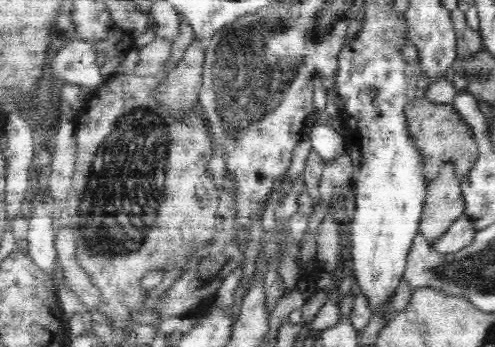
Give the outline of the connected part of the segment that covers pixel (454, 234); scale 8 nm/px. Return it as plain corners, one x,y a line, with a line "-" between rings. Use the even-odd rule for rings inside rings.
464,213
452,227
448,228
448,232
443,237
431,243
431,247
440,254
454,254
455,251
468,247
476,233
475,222

